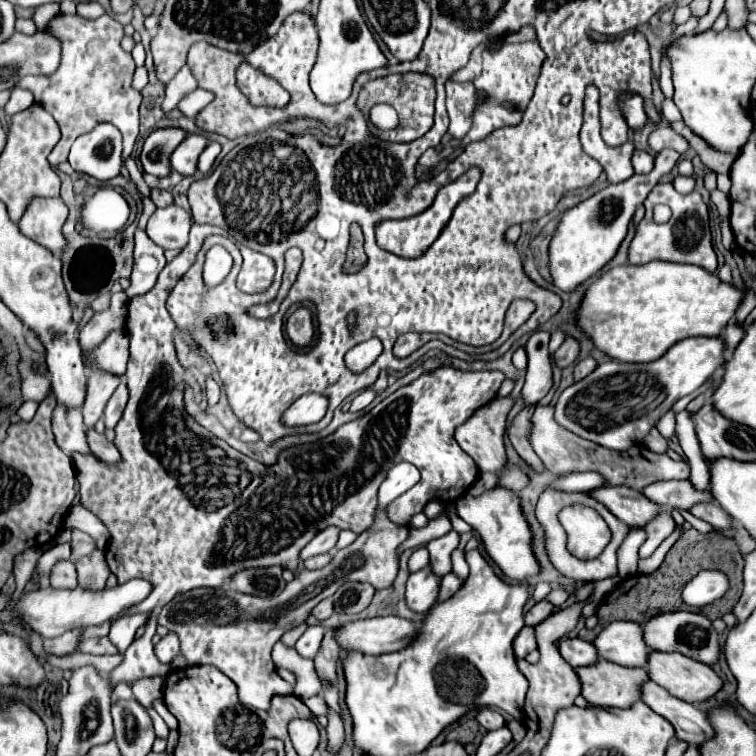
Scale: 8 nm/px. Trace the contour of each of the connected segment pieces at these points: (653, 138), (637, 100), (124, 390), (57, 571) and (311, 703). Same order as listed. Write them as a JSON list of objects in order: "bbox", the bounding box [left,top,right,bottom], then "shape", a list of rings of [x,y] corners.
[{"bbox":[648,127,688,153],"shape":[[[658,127],[656,131],[652,131],[648,137],[648,145],[652,153],[660,153],[666,147],[676,149],[678,153],[684,153],[688,149],[688,141],[678,133],[674,133],[670,127]]]},{"bbox":[620,93,646,129],"shape":[[[626,93],[626,97],[622,97],[622,101],[620,101],[622,115],[624,115],[630,129],[642,127],[642,123],[646,121],[646,113],[642,109],[642,103],[644,103],[642,97],[636,93]]]},{"bbox":[104,379,128,429],"shape":[[[122,379],[122,383],[118,385],[118,389],[114,391],[114,395],[110,397],[106,409],[104,409],[104,421],[106,421],[106,427],[114,429],[116,423],[122,419],[122,413],[124,413],[124,407],[128,403],[128,387]]]},{"bbox":[50,561,76,589],"shape":[[[60,561],[52,567],[50,585],[60,589],[74,589],[76,587],[76,567],[70,561]]]},{"bbox":[304,696,327,717],"shape":[[[314,696],[304,700],[306,706],[310,709],[315,717],[327,716],[327,705],[323,696]]]}]

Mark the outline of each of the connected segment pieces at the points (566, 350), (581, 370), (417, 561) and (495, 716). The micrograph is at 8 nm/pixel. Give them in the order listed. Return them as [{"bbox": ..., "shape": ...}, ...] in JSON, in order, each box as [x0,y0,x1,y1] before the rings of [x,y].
[{"bbox":[554,339,580,369],"shape":[[[564,339],[564,343],[558,347],[558,351],[554,353],[554,361],[560,369],[572,365],[576,359],[578,359],[578,351],[580,351],[580,345],[574,341],[574,339]]]},{"bbox":[574,357,598,381],"shape":[[[586,357],[586,359],[578,361],[578,363],[576,363],[576,367],[574,367],[574,381],[580,381],[582,377],[590,375],[590,373],[594,371],[594,367],[596,367],[596,365],[598,365],[598,363],[596,363],[592,357]]]},{"bbox":[410,547,428,573],"shape":[[[420,547],[420,549],[416,549],[416,551],[412,553],[412,557],[410,557],[410,571],[414,573],[414,571],[422,569],[424,565],[428,565],[428,549],[426,549],[426,547]]]},{"bbox":[476,709,504,731],"shape":[[[482,709],[478,715],[476,715],[476,721],[486,729],[486,731],[494,731],[498,727],[504,727],[504,719],[498,711],[494,709]]]}]

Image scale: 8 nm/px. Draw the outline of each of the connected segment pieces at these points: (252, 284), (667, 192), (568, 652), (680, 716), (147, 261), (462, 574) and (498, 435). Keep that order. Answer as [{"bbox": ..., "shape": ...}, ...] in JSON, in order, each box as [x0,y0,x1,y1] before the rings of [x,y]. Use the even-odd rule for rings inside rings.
[{"bbox":[238,247,274,293],"shape":[[[240,247],[244,263],[240,269],[238,289],[244,293],[262,293],[270,287],[274,277],[274,261],[270,257],[264,257],[262,253],[256,253],[248,247]]]},{"bbox":[628,183,718,273],"shape":[[[658,183],[646,197],[644,207],[646,207],[646,213],[644,213],[642,221],[636,225],[636,235],[628,249],[628,261],[632,265],[644,265],[654,259],[662,259],[662,261],[674,261],[674,263],[692,263],[692,265],[706,269],[708,273],[716,271],[718,261],[716,261],[716,253],[712,249],[708,209],[706,209],[706,203],[702,201],[700,193],[692,191],[690,195],[682,195],[672,187],[672,183]],[[658,203],[664,203],[672,209],[672,217],[668,223],[656,223],[652,219],[652,209]]]},{"bbox":[558,637,598,669],"shape":[[[562,637],[558,641],[558,651],[574,669],[582,665],[592,665],[594,661],[598,661],[598,653],[592,649],[592,643],[582,641],[578,637],[576,639]]]},{"bbox":[640,679,714,747],"shape":[[[648,679],[646,683],[642,683],[640,697],[654,713],[670,721],[670,725],[676,729],[678,739],[698,747],[700,743],[714,737],[714,729],[700,709],[670,695],[666,689],[656,685],[654,681]]]},{"bbox":[126,229,166,297],"shape":[[[144,229],[136,231],[136,249],[134,249],[134,271],[130,275],[130,287],[126,289],[128,297],[148,293],[166,265],[164,251],[150,241]]]},{"bbox":[452,549,468,581],"shape":[[[456,549],[456,551],[452,553],[452,571],[454,571],[462,581],[468,577],[468,563],[466,563],[466,559],[464,559],[464,551],[460,551],[460,549]]]},{"bbox":[456,395,514,473],"shape":[[[506,395],[506,397],[496,397],[492,403],[480,407],[462,427],[456,429],[456,441],[458,445],[478,463],[480,471],[490,471],[490,473],[498,473],[506,467],[506,445],[504,445],[504,431],[506,431],[506,419],[508,413],[514,405],[514,397]]]}]

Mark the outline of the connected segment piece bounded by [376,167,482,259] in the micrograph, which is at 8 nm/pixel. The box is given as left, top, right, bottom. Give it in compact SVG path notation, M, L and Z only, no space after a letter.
M472 167L454 183L448 183L446 187L442 187L432 203L432 207L428 207L424 213L416 215L414 219L408 217L408 219L400 219L400 221L384 221L376 227L376 241L382 249L388 249L390 253L394 255L400 255L400 257L420 257L432 243L434 239L440 235L440 229L448 223L454 207L460 203L460 199L466 197L466 189L476 189L476 185L481 178L481 171L478 167Z

